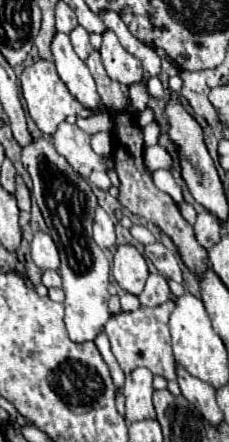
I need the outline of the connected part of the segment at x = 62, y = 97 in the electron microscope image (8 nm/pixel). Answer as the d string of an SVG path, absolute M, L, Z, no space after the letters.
M36 61L34 65L26 67L20 75L20 85L22 85L22 93L26 99L26 107L28 107L28 115L32 117L32 121L38 125L38 129L44 135L52 135L56 133L58 125L68 117L68 115L76 115L80 113L80 105L76 101L76 97L66 89L64 81L58 77L56 67L52 61Z

